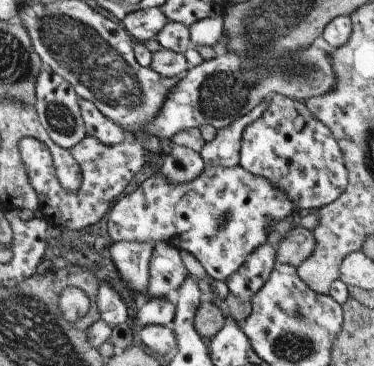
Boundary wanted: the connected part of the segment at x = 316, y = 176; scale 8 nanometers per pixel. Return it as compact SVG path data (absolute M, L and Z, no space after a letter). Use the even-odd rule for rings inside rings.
M277 93L268 100L267 109L241 133L238 165L251 175L267 179L301 212L317 211L335 201L347 186L342 152L327 127L311 116L303 102Z

